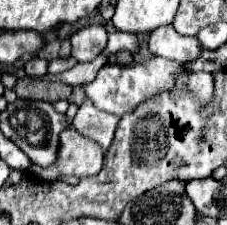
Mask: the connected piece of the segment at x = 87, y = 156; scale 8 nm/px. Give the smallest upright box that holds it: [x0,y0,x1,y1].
[30,127,104,181]

